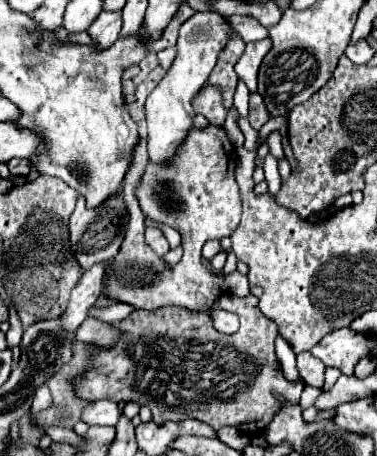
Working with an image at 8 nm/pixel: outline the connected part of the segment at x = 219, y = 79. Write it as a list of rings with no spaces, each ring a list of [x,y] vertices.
[[[233,34],[231,42],[219,54],[219,60],[217,60],[213,72],[211,72],[209,80],[207,80],[207,84],[221,86],[225,108],[231,108],[231,104],[233,104],[233,94],[235,94],[235,88],[237,88],[237,82],[239,82],[233,68],[235,68],[237,58],[241,56],[241,50],[245,50],[245,42],[241,40],[239,34]]]

